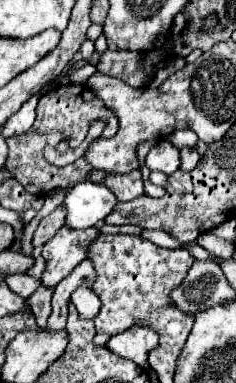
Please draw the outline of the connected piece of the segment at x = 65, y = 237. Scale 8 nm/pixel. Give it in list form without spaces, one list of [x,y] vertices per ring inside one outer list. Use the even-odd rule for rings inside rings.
[[[61,228],[45,246],[43,246],[43,258],[47,262],[39,282],[45,288],[55,288],[65,276],[69,276],[69,272],[73,272],[73,268],[85,260],[85,252],[87,246],[97,238],[97,230],[95,228],[87,228],[87,230],[69,230],[69,228]]]

